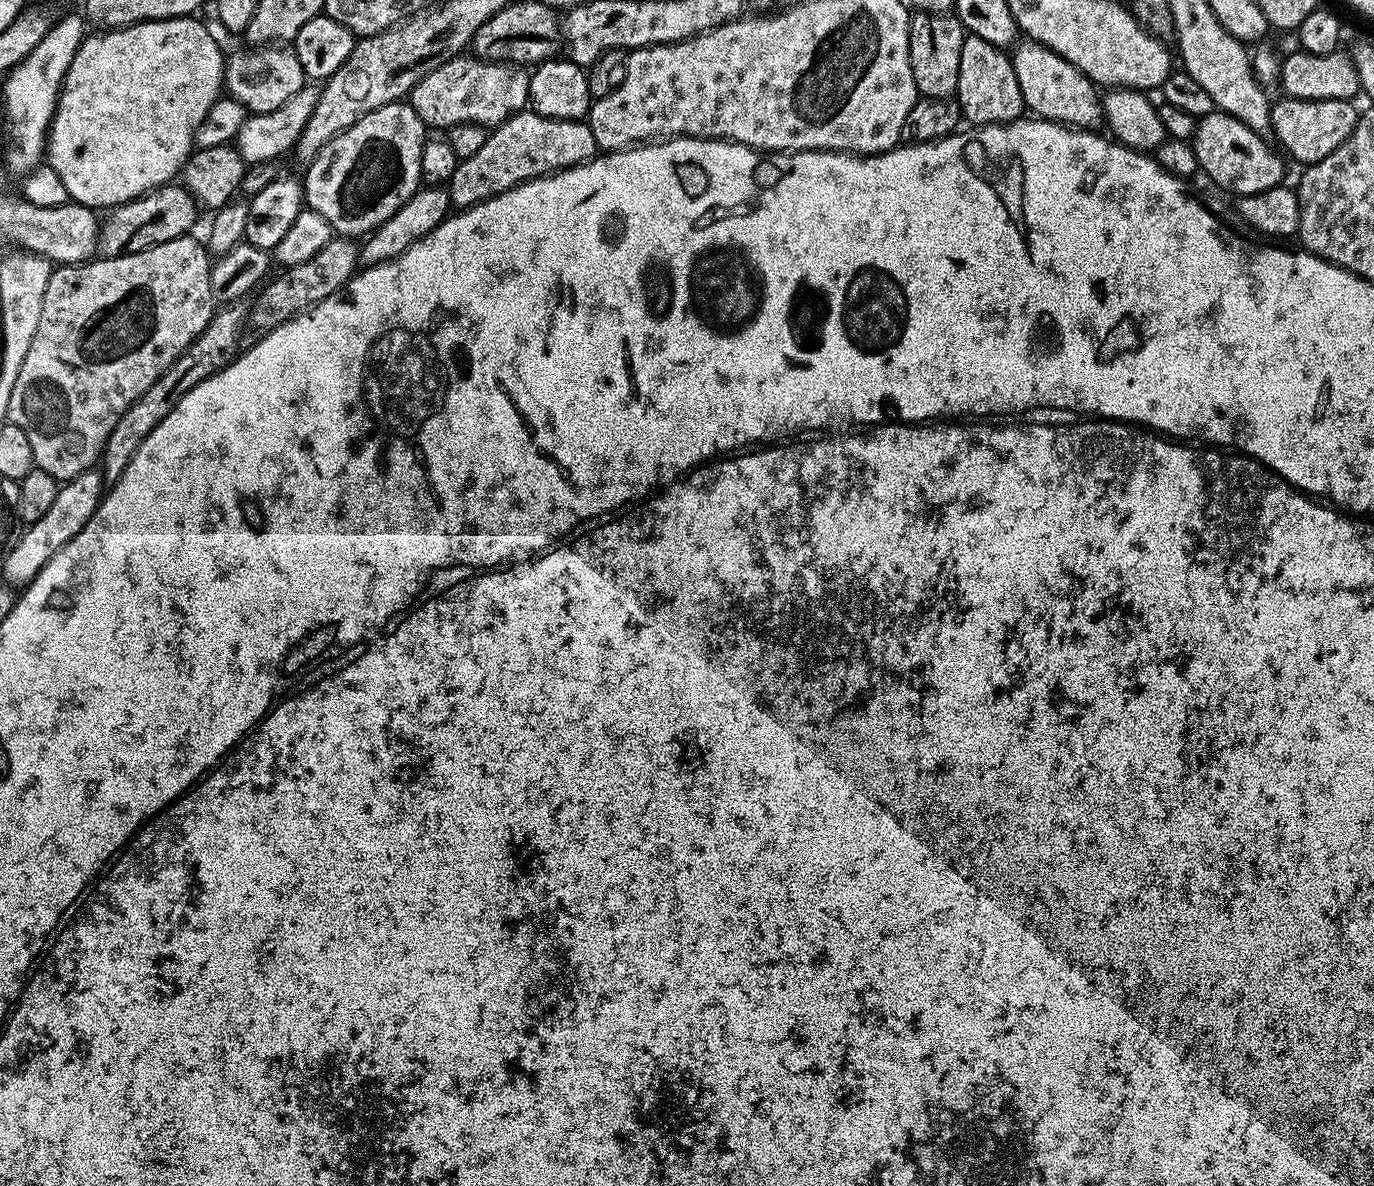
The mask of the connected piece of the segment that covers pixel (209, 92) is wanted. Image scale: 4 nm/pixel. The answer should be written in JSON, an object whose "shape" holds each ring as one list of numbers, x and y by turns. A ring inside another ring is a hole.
{"shape":[[174,16,171,20,142,20,139,24,130,24,126,28,97,31,97,36,85,35,74,54,74,62,70,62,70,70,66,70,64,85,61,86,60,96,56,100,56,113,52,115,52,126,46,137,46,162,52,167,54,174,62,178,69,197,75,203,85,204,93,210,111,210,117,204,144,196,163,184,175,181,181,175,184,164,194,151,198,126,206,116,206,110,210,110,210,106,214,106,214,102,220,99,224,87,226,52,220,49,211,30,196,19,192,16]]}

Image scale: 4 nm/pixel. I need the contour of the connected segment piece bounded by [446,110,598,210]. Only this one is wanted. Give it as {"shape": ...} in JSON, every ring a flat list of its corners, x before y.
{"shape":[[525,110,514,112,507,120,489,131,486,143,478,154,459,161,446,187,452,208,463,210,494,198,506,190,536,180,539,176,551,176,566,168,585,164,596,159,598,149,594,142,594,130,584,120,559,120]]}

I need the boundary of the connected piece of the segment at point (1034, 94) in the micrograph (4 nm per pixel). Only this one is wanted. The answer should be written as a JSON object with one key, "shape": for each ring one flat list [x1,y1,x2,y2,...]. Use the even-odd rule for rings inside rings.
{"shape":[[1021,39,1011,49,1014,74,1018,76,1018,90,1022,90,1025,109,1033,117,1052,120,1055,124,1067,124,1077,130,1096,130,1104,119,1104,106,1098,95,1097,85,1082,70,1078,70,1066,58,1054,54,1037,40]]}

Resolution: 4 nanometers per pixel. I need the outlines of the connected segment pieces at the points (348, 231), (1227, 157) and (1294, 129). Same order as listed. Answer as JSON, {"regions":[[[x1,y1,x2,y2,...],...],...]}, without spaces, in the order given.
{"regions":[[[408,102,387,104,358,118,354,126,326,142,318,158,314,158,314,162,307,165,305,172,308,173,302,176,307,207,322,214,322,218,326,218,336,236,367,236,369,232,382,226,382,222,386,222,386,218,390,218,394,210,401,208,415,194,417,188,421,187,420,163,425,139,426,126]],[[1214,110,1197,119,1196,132,1192,135,1190,143,1198,158,1200,172,1208,175,1222,191,1233,192,1233,197,1239,198,1258,194,1262,190,1270,190,1285,183,1285,157,1275,147,1272,149,1264,139,1261,133,1250,130,1246,122]],[[1291,98,1277,99,1272,105,1272,126,1271,135,1280,139,1279,147,1289,157,1300,163,1300,166,1307,166,1326,158,1326,154,1334,154,1356,125,1358,115,1357,105,1350,100,1293,100]]]}

